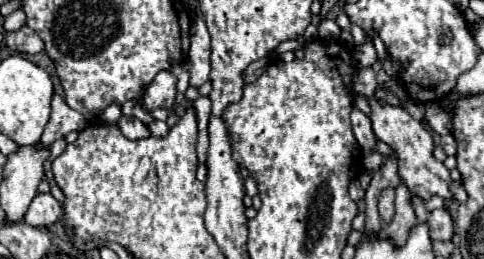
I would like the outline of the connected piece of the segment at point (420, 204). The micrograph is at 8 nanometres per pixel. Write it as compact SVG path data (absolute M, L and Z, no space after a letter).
M413 196L413 206L417 212L417 218L423 222L429 222L429 234L433 240L441 240L441 242L451 242L455 236L455 228L453 228L453 218L447 210L439 208L435 212L427 212L425 210L425 200L415 198Z

